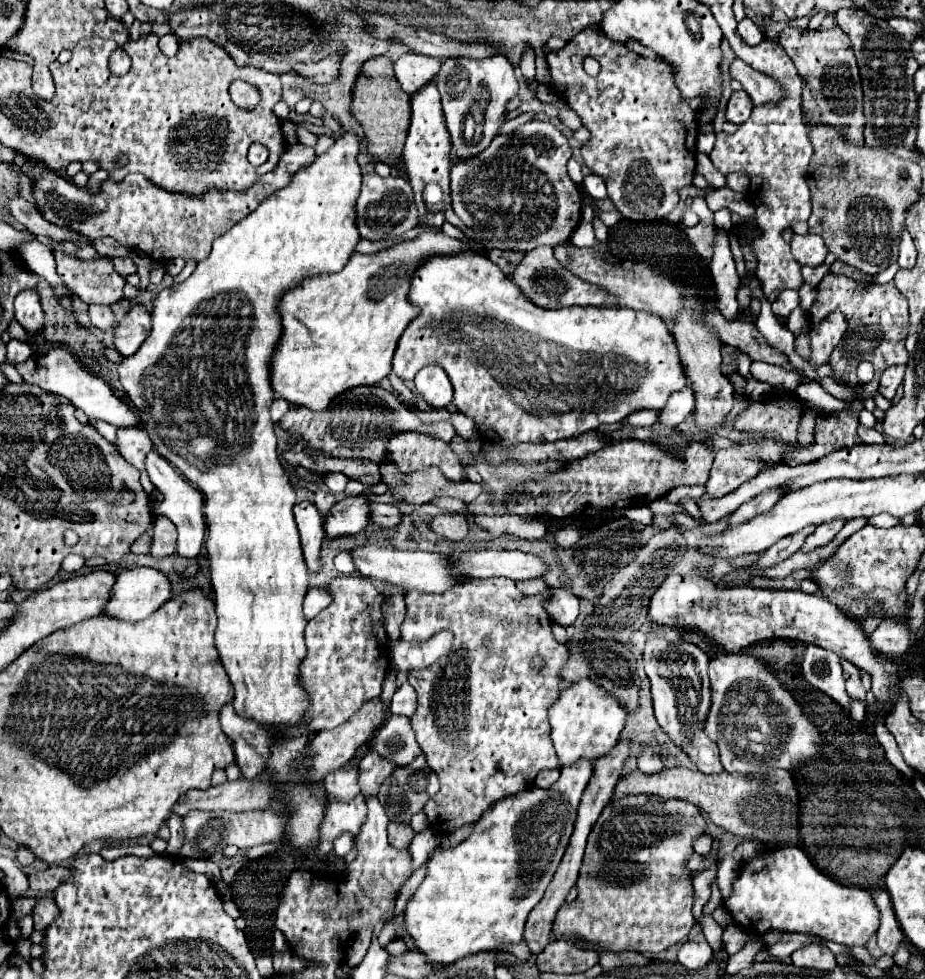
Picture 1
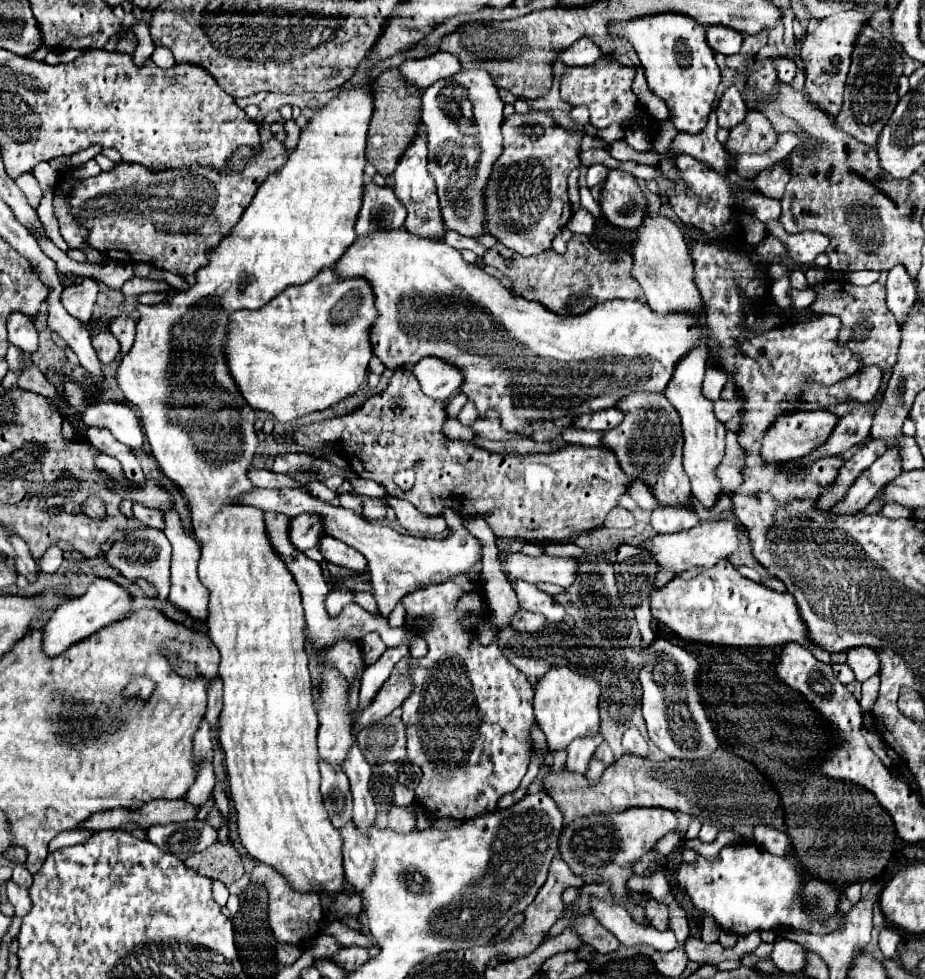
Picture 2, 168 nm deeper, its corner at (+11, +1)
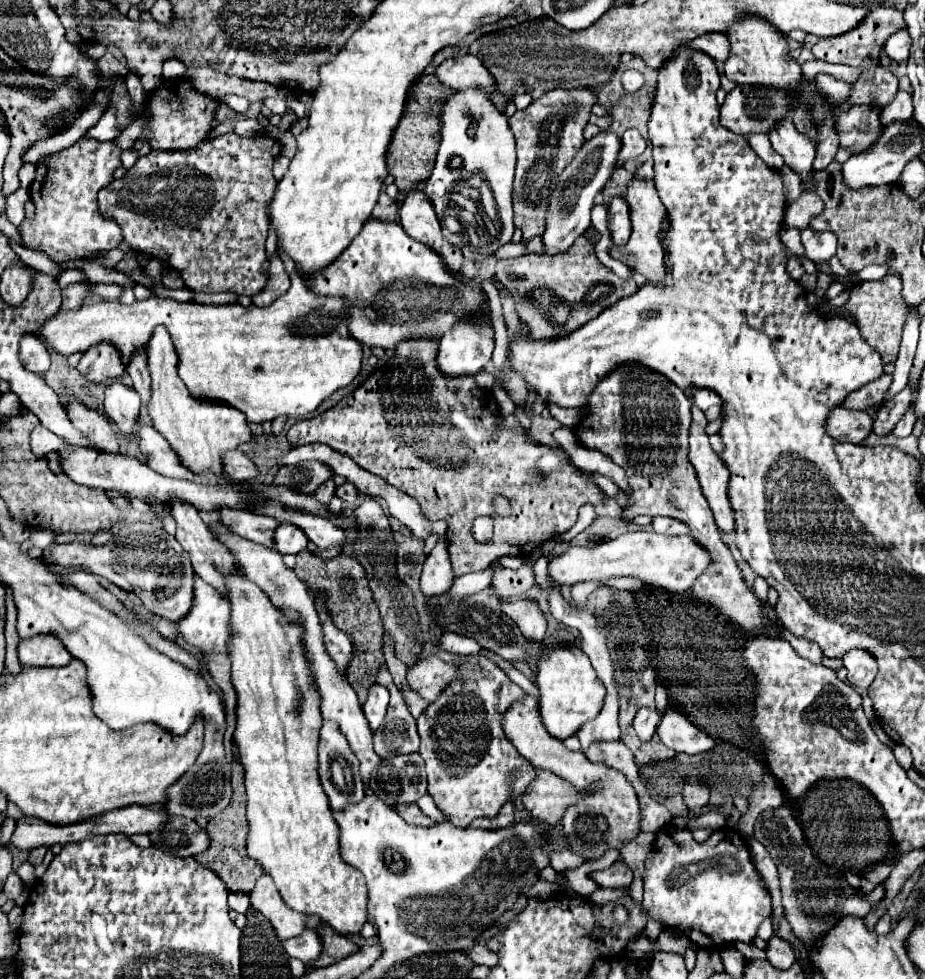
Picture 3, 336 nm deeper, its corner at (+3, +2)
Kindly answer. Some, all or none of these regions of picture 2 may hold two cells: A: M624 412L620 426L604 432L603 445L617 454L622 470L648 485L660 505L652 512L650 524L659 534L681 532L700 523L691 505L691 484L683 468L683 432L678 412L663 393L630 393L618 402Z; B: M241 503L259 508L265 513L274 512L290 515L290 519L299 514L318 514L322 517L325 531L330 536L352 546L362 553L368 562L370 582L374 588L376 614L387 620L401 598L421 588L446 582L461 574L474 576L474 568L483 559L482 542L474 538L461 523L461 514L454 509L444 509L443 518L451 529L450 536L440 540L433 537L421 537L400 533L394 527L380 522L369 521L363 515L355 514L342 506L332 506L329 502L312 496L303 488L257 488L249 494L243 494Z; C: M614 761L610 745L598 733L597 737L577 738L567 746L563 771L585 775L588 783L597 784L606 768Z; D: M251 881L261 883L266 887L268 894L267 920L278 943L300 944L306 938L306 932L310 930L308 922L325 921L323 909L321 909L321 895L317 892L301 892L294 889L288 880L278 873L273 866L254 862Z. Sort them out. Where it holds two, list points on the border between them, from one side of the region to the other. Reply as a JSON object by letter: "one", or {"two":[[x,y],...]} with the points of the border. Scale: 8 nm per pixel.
{"A":{"two":[[660,505],[679,502],[690,505]]},"B":"one","C":{"two":[[602,740],[589,758],[585,775]]},"D":"one"}

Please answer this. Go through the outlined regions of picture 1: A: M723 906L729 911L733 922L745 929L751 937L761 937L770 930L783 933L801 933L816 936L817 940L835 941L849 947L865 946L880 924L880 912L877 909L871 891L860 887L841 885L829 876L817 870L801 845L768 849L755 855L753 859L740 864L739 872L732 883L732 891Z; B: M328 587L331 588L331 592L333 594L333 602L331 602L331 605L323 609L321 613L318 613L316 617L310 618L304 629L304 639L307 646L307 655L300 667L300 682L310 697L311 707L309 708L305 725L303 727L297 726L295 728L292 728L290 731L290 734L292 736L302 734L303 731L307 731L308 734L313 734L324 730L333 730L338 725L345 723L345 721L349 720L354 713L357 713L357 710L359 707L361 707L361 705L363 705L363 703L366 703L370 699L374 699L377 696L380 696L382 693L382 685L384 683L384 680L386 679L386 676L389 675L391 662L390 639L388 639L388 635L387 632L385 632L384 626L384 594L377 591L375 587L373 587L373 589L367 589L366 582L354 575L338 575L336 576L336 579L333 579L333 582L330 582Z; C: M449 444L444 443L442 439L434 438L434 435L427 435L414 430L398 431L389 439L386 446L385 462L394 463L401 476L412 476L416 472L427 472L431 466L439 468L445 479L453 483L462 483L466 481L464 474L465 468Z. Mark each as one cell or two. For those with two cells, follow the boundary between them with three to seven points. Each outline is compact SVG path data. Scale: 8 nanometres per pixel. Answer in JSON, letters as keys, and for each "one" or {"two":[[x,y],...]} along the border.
{"A":"one","B":"one","C":"one"}

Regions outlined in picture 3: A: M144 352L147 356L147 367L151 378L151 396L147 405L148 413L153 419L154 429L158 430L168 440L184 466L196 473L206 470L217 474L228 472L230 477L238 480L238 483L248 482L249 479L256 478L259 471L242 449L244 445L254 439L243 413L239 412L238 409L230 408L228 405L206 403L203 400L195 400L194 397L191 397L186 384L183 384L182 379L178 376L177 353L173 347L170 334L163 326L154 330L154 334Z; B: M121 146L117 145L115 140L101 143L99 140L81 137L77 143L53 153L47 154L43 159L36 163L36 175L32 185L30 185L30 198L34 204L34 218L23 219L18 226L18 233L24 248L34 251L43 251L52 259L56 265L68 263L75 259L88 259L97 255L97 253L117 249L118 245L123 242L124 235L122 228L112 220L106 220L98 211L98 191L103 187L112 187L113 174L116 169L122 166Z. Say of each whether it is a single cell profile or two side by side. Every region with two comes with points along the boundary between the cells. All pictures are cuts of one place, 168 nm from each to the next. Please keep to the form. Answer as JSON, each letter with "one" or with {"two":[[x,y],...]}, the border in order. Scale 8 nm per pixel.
{"A":{"two":[[241,448],[236,447],[226,450],[221,455],[221,467],[224,471]]},"B":"one"}

